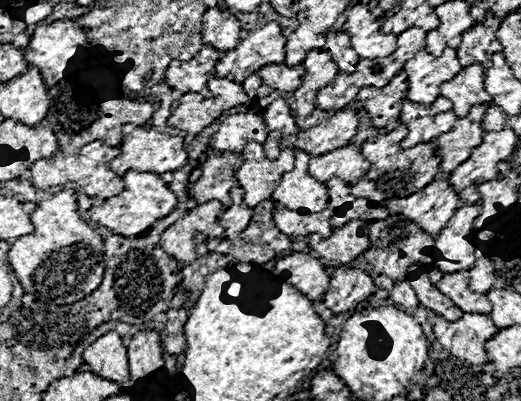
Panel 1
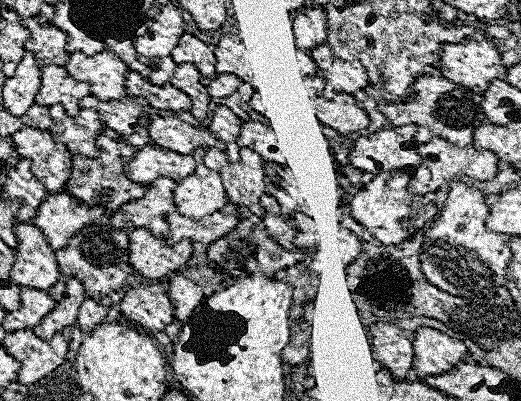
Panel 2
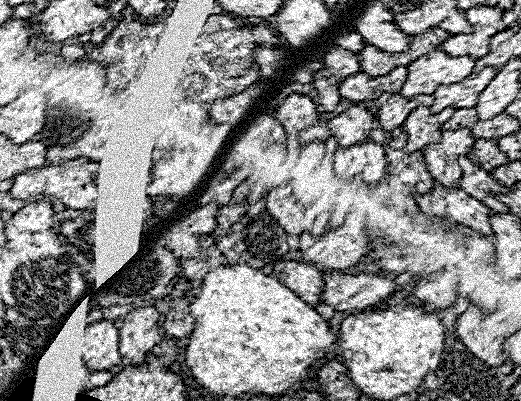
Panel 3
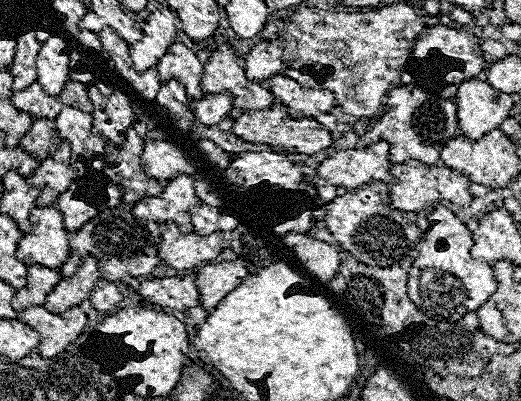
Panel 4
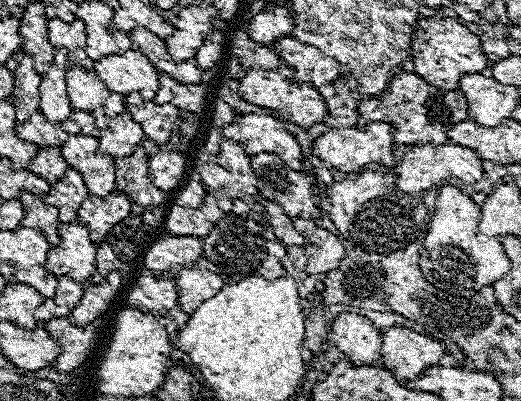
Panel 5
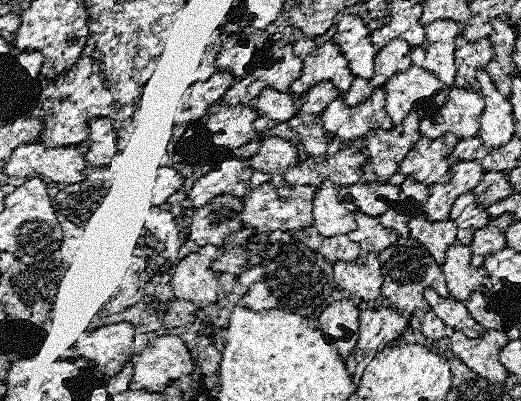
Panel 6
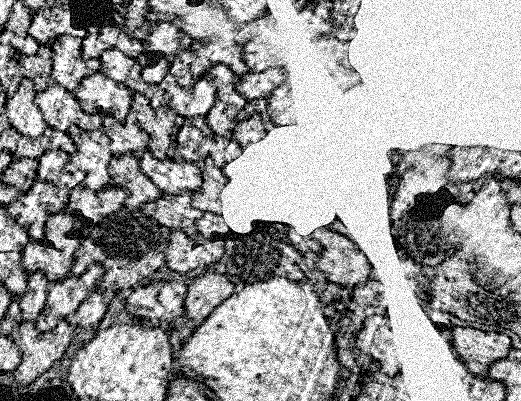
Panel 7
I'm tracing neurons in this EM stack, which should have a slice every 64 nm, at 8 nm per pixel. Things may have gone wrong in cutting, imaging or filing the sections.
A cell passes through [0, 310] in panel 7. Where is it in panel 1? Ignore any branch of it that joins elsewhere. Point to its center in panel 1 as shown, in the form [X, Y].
[508, 307]

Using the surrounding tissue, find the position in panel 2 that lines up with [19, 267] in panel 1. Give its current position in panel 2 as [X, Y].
[500, 264]

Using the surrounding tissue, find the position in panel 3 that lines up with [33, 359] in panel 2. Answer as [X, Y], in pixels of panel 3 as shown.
[493, 340]

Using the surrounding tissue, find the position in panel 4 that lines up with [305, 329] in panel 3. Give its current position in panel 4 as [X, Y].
[220, 334]

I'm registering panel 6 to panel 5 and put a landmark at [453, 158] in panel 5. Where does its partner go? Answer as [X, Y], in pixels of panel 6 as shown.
[36, 157]

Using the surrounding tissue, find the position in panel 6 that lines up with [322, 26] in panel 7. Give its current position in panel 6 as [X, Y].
[225, 59]

